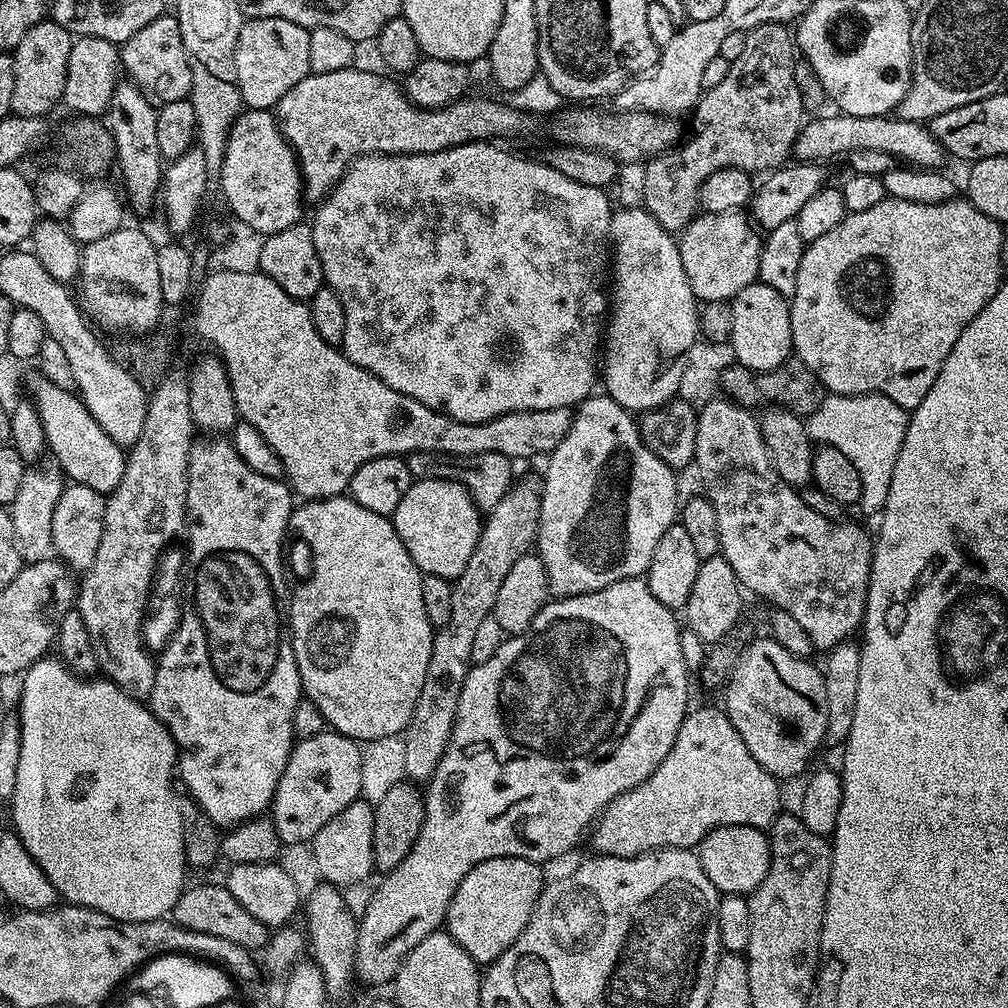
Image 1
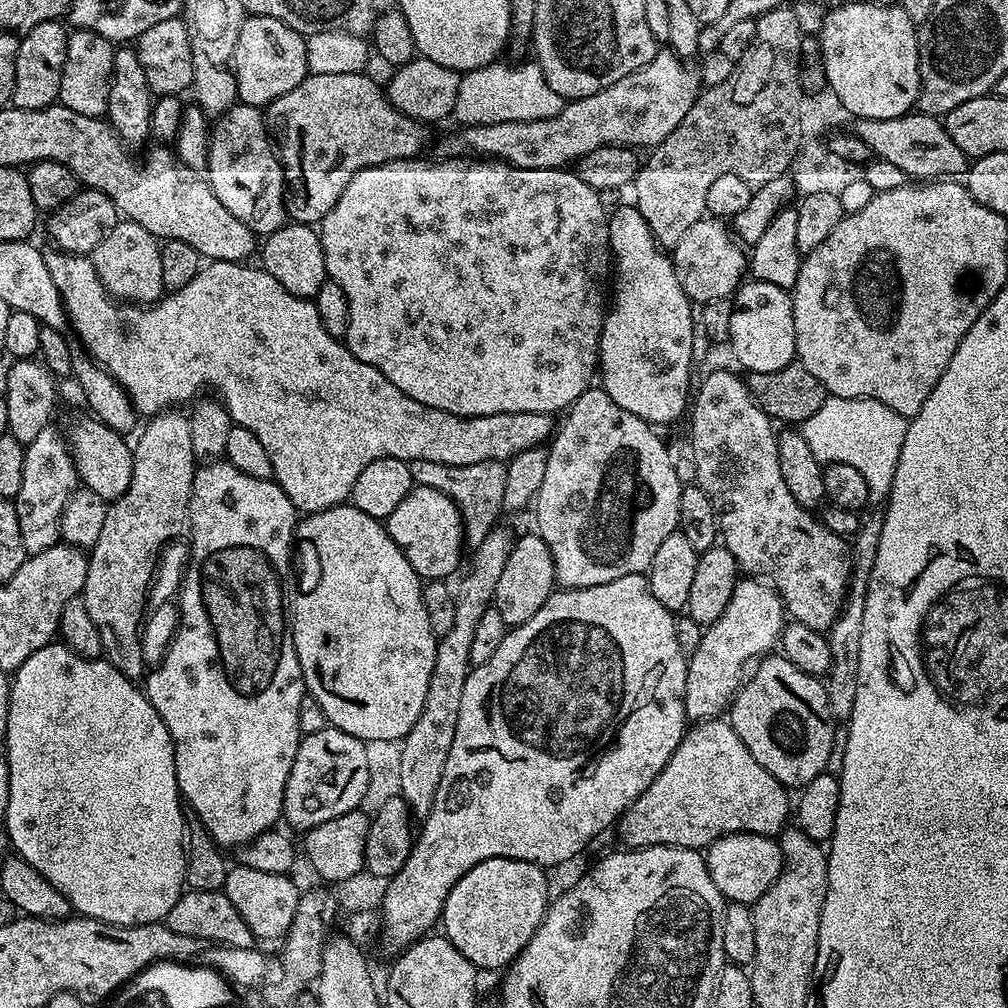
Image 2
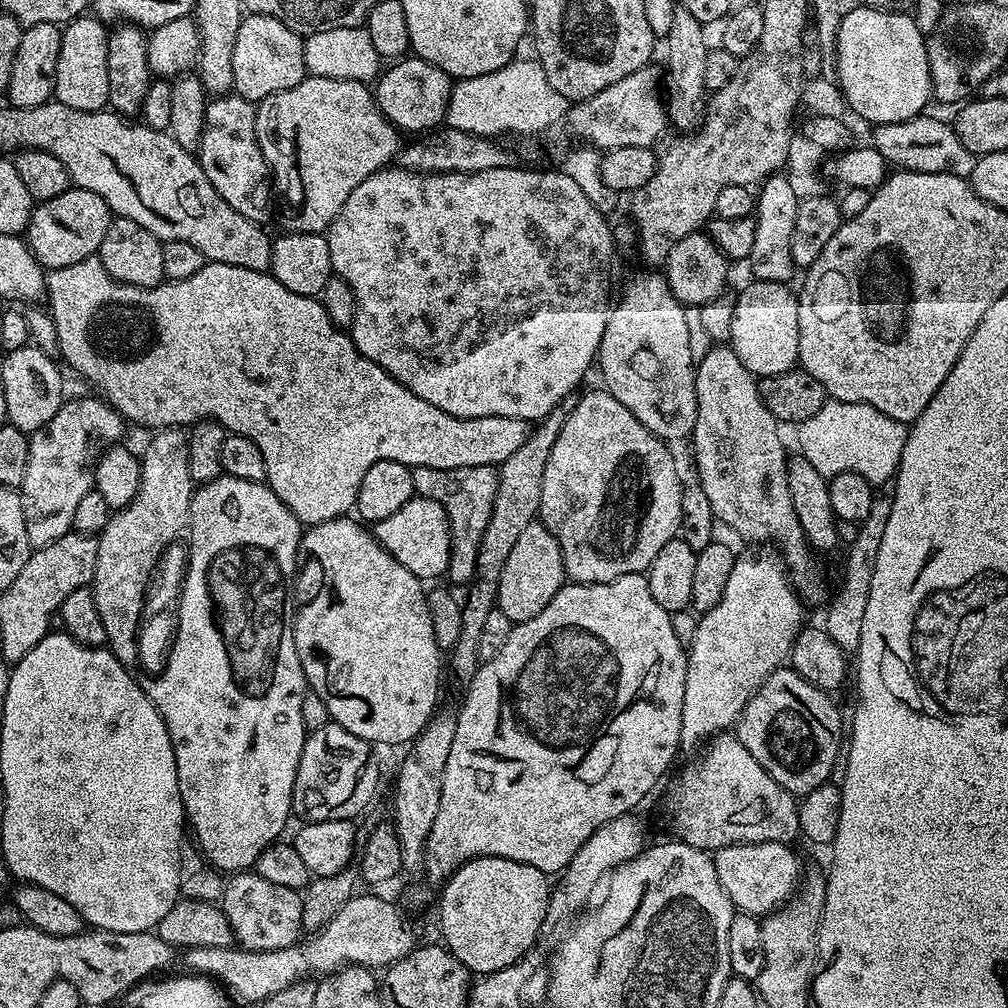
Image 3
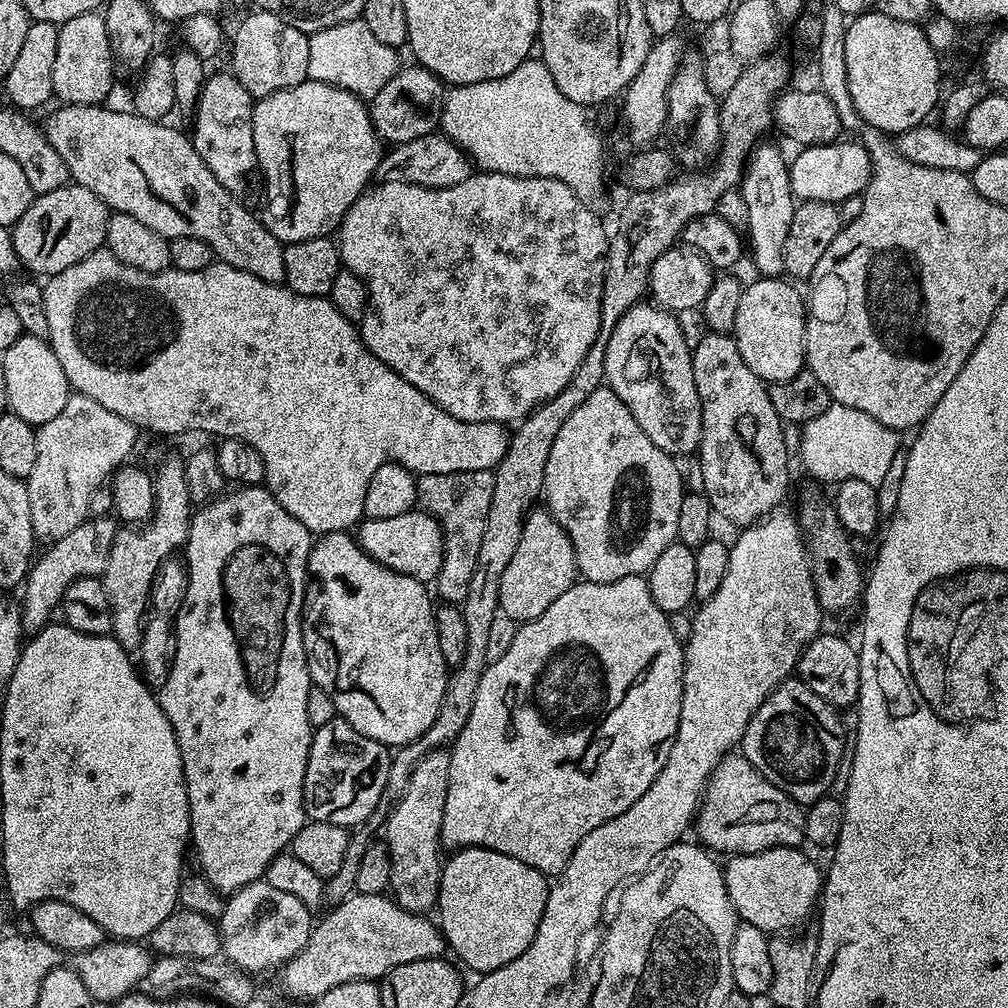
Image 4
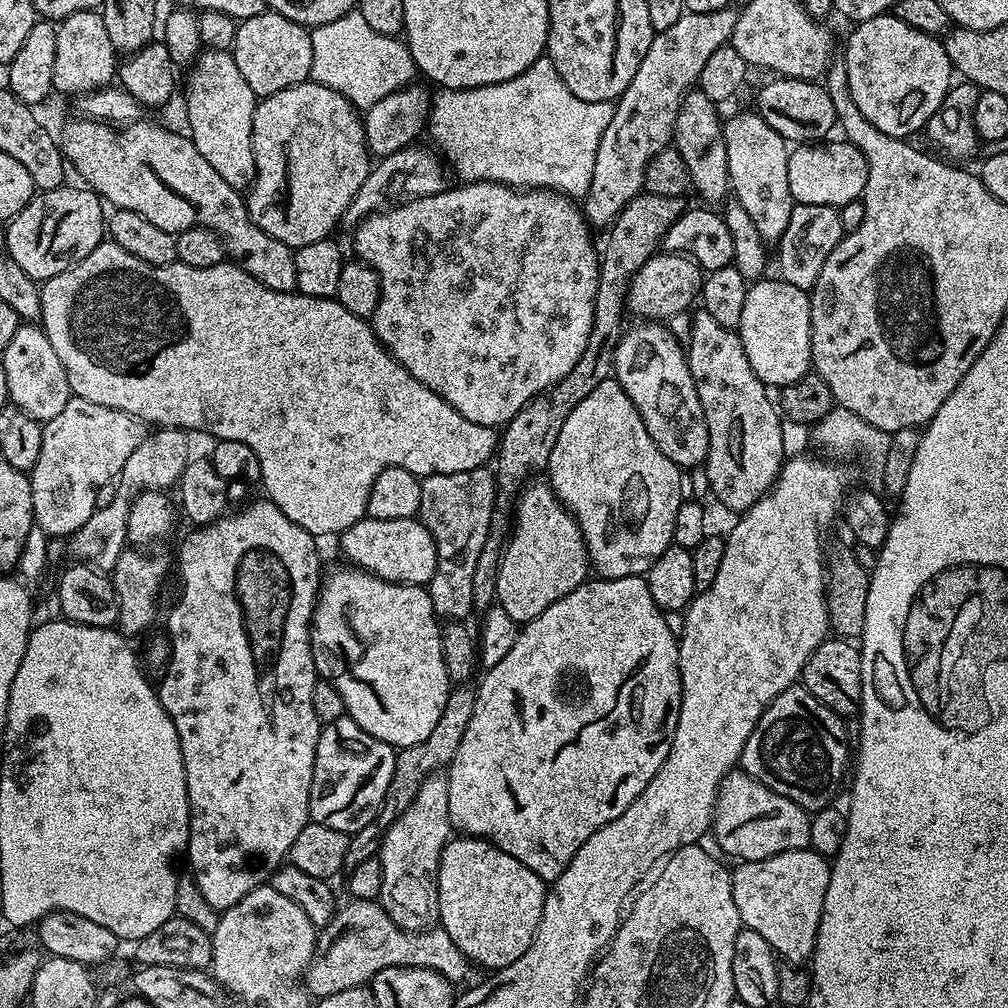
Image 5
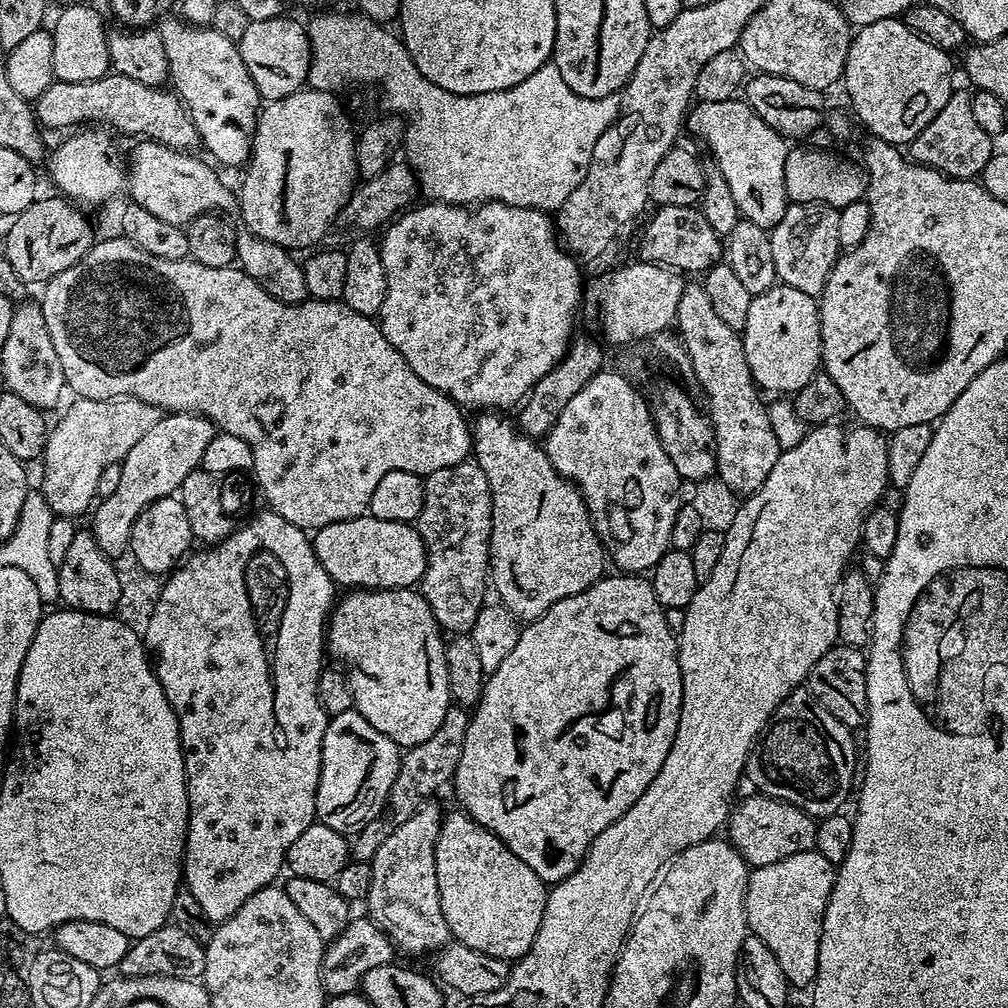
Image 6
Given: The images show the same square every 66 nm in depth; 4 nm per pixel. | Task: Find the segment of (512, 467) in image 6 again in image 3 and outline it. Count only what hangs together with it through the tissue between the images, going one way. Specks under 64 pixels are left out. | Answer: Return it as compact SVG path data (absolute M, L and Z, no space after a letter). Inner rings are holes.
M534 522L518 534L518 542L514 542L514 550L510 550L510 558L506 558L506 566L502 566L502 578L498 582L498 598L496 606L506 614L506 618L513 625L526 622L546 606L550 606L550 598L558 594L558 590L564 587L566 577L564 575L564 563L562 562L562 550L560 544L546 530L546 526Z

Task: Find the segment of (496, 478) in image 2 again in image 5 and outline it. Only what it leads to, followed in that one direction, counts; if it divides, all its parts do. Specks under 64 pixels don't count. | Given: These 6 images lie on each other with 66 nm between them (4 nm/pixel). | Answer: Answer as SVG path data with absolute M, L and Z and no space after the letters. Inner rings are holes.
M487 467L421 479L418 519L430 530L436 547L436 569L426 587L437 617L464 622L468 615L473 615L474 570L482 546L486 546L486 538L492 533L492 514L497 508L496 478Z

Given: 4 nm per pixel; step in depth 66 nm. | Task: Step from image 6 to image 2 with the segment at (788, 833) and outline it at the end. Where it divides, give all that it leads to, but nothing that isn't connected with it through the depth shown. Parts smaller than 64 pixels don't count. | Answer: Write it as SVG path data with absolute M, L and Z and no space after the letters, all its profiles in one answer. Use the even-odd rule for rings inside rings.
M713 718L710 720L701 720L693 723L687 729L682 738L682 742L678 742L678 746L674 750L674 754L670 758L670 762L666 762L666 766L662 766L662 770L658 774L658 778L654 778L654 782L650 782L650 786L646 786L646 790L625 810L618 821L618 829L620 828L620 840L625 849L634 848L653 848L654 846L662 846L669 844L675 848L694 848L697 850L707 849L709 844L714 843L718 838L729 836L735 832L749 832L750 834L758 834L759 836L775 837L784 831L790 820L790 792L783 784L779 784L773 776L762 766L758 766L758 758L754 758L754 754L750 754L750 750L746 750L746 746L742 742L742 738L738 738L738 734L732 729L731 723L724 718Z

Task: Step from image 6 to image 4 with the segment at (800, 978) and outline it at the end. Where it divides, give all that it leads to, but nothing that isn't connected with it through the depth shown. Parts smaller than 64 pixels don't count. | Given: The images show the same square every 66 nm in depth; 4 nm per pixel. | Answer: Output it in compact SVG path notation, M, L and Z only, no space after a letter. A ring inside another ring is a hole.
M771 848L758 854L742 854L728 856L723 865L726 890L730 894L730 902L734 906L737 917L750 926L758 926L758 930L769 934L788 934L791 928L804 924L808 915L813 915L822 895L822 868L819 868L800 848Z

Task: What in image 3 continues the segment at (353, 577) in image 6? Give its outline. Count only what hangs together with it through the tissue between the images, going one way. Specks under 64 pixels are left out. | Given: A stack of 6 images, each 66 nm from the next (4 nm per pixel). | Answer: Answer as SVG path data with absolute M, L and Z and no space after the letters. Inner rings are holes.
M413 496L402 510L390 514L390 518L382 518L382 522L374 525L376 541L382 545L410 574L417 576L422 582L443 577L448 570L448 555L450 554L450 538L446 510L438 502L425 496Z

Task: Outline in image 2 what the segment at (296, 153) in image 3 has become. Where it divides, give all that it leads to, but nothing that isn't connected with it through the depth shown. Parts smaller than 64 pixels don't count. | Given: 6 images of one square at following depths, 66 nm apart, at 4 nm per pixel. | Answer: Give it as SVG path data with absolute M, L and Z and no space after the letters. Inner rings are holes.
M351 72L350 74L310 74L305 80L298 82L298 86L294 86L294 90L290 90L290 94L282 94L282 98L278 98L274 103L267 105L264 112L264 122L268 126L268 135L274 145L276 158L280 161L280 165L284 171L287 219L298 224L310 224L313 226L319 225L320 221L326 218L326 214L330 214L334 202L338 202L338 198L342 198L342 190L346 190L346 182L350 182L350 178L354 178L354 174L358 174L358 170L385 164L391 160L411 160L419 157L423 153L420 151L423 150L424 143L428 140L429 132L429 129L421 121L399 112L389 102L387 91L381 85L379 88L368 77L368 74L364 72Z

